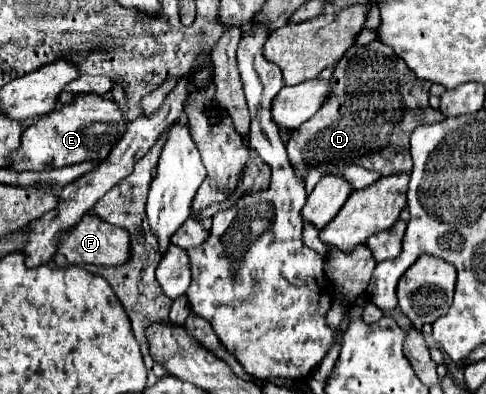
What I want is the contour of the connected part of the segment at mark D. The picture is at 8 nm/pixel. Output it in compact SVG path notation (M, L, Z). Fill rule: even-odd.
M373 40L365 46L351 46L333 72L333 92L331 100L319 108L319 112L295 128L287 142L287 154L291 166L299 174L307 174L311 166L323 166L329 170L339 164L359 164L367 170L375 170L381 176L409 172L411 170L411 154L409 154L409 136L419 124L435 124L443 120L441 112L431 110L429 106L429 82L415 78L415 74L399 60L387 46Z

